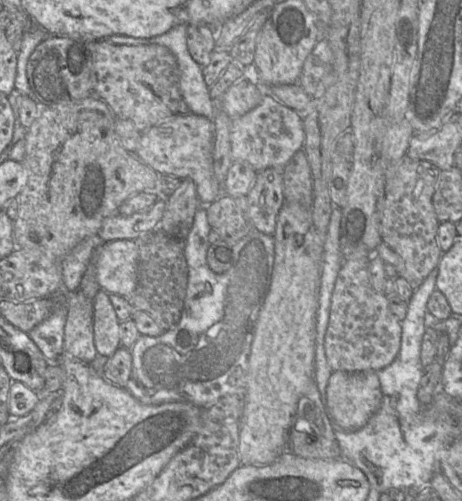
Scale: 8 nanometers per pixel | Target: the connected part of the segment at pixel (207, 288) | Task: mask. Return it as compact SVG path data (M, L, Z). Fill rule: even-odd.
M200 206L195 213L193 225L184 241L184 255L188 267L188 284L181 318L176 325L174 325L171 329L164 331L159 336L148 336L140 334L138 339L130 349L132 355L132 370L125 389L129 391L134 398L136 398L143 404L158 405L169 402L188 402L200 408L207 408L215 404L221 397L224 397L226 395L244 395L249 370L248 357L251 350L251 344L254 338L254 332L259 311L268 292L274 266L274 237L273 235L264 234L258 231L256 228L252 228L232 247L231 267L222 274L216 274L209 268L206 259L207 250L210 245L208 242L208 234L210 230L211 226L209 225L207 220L206 208ZM231 376L234 376L237 379L237 382L235 384L231 384L229 382Z

